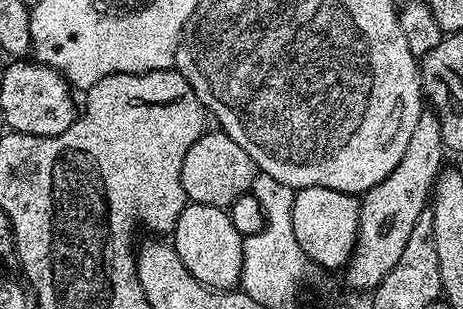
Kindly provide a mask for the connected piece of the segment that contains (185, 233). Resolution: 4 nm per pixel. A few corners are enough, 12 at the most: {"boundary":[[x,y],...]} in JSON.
{"boundary":[[186,204],[171,234],[212,289],[240,286],[245,238],[228,212]]}

